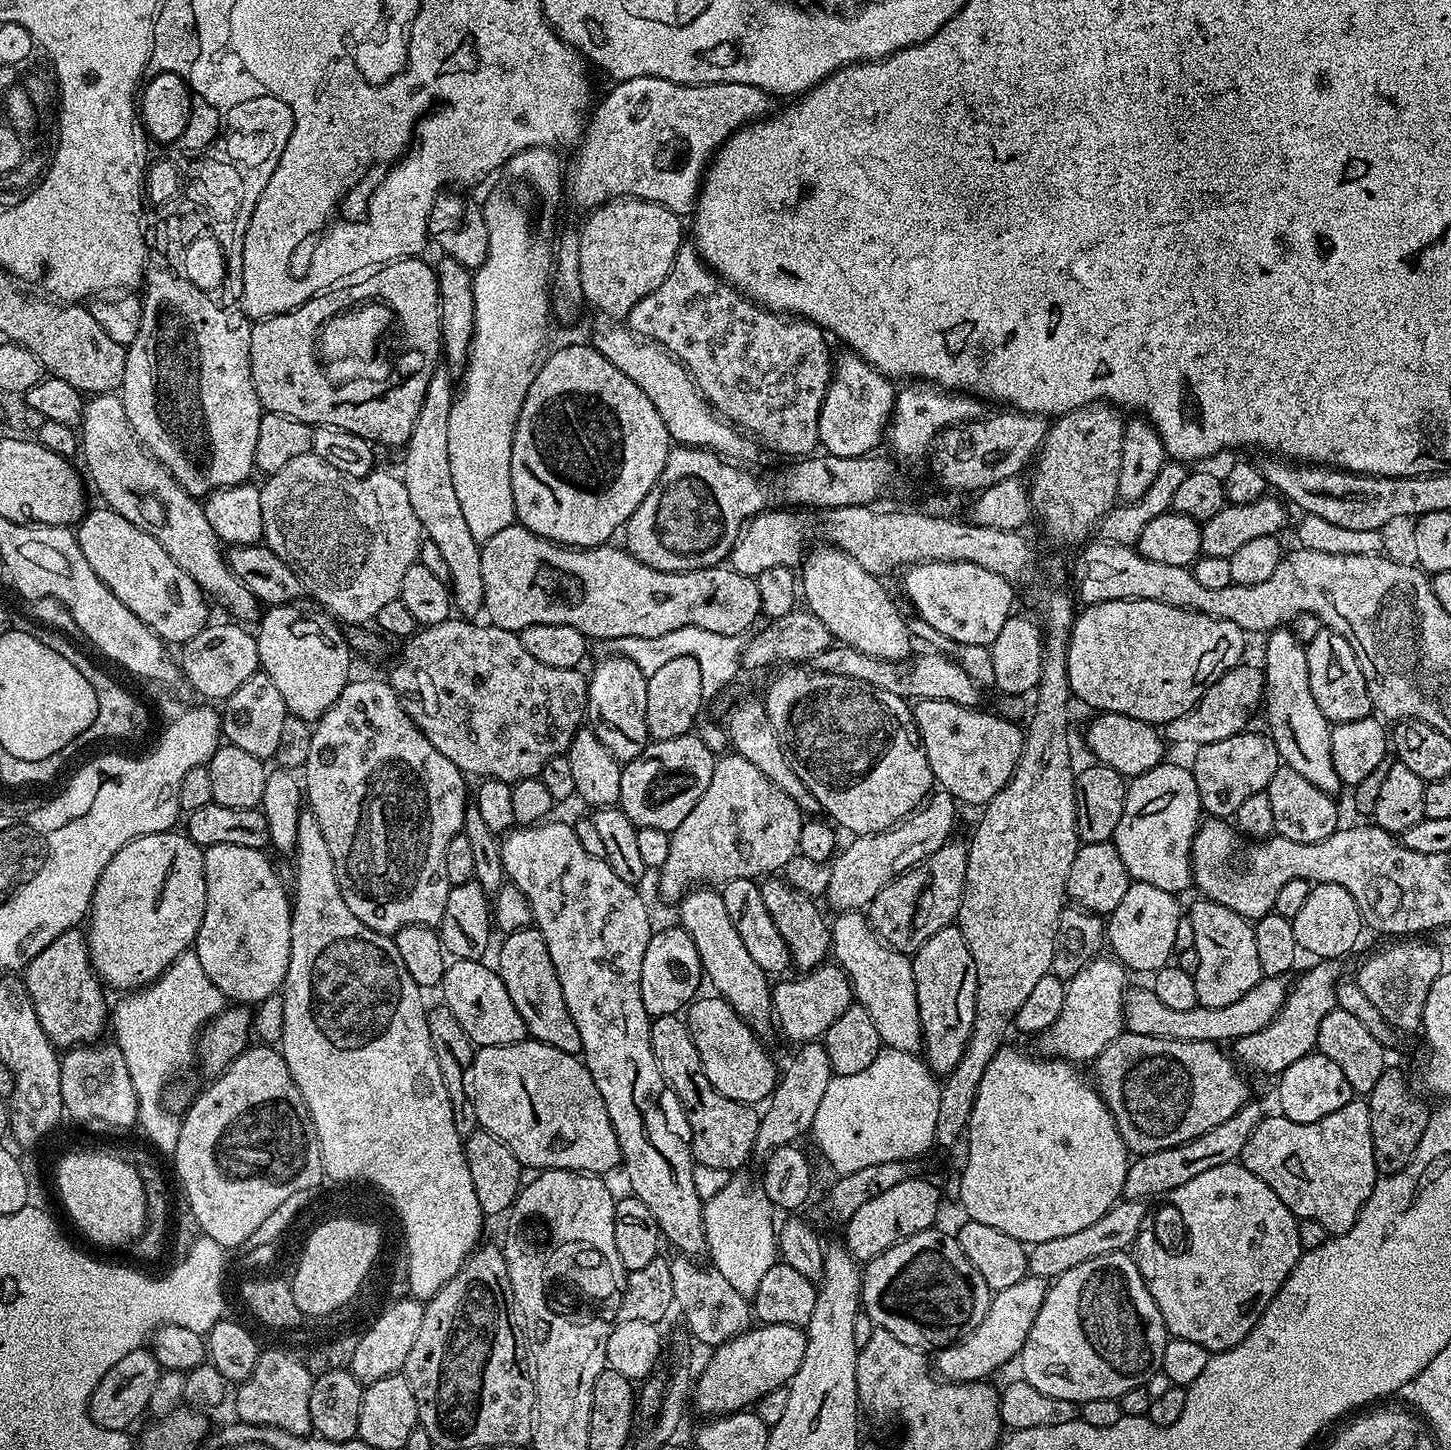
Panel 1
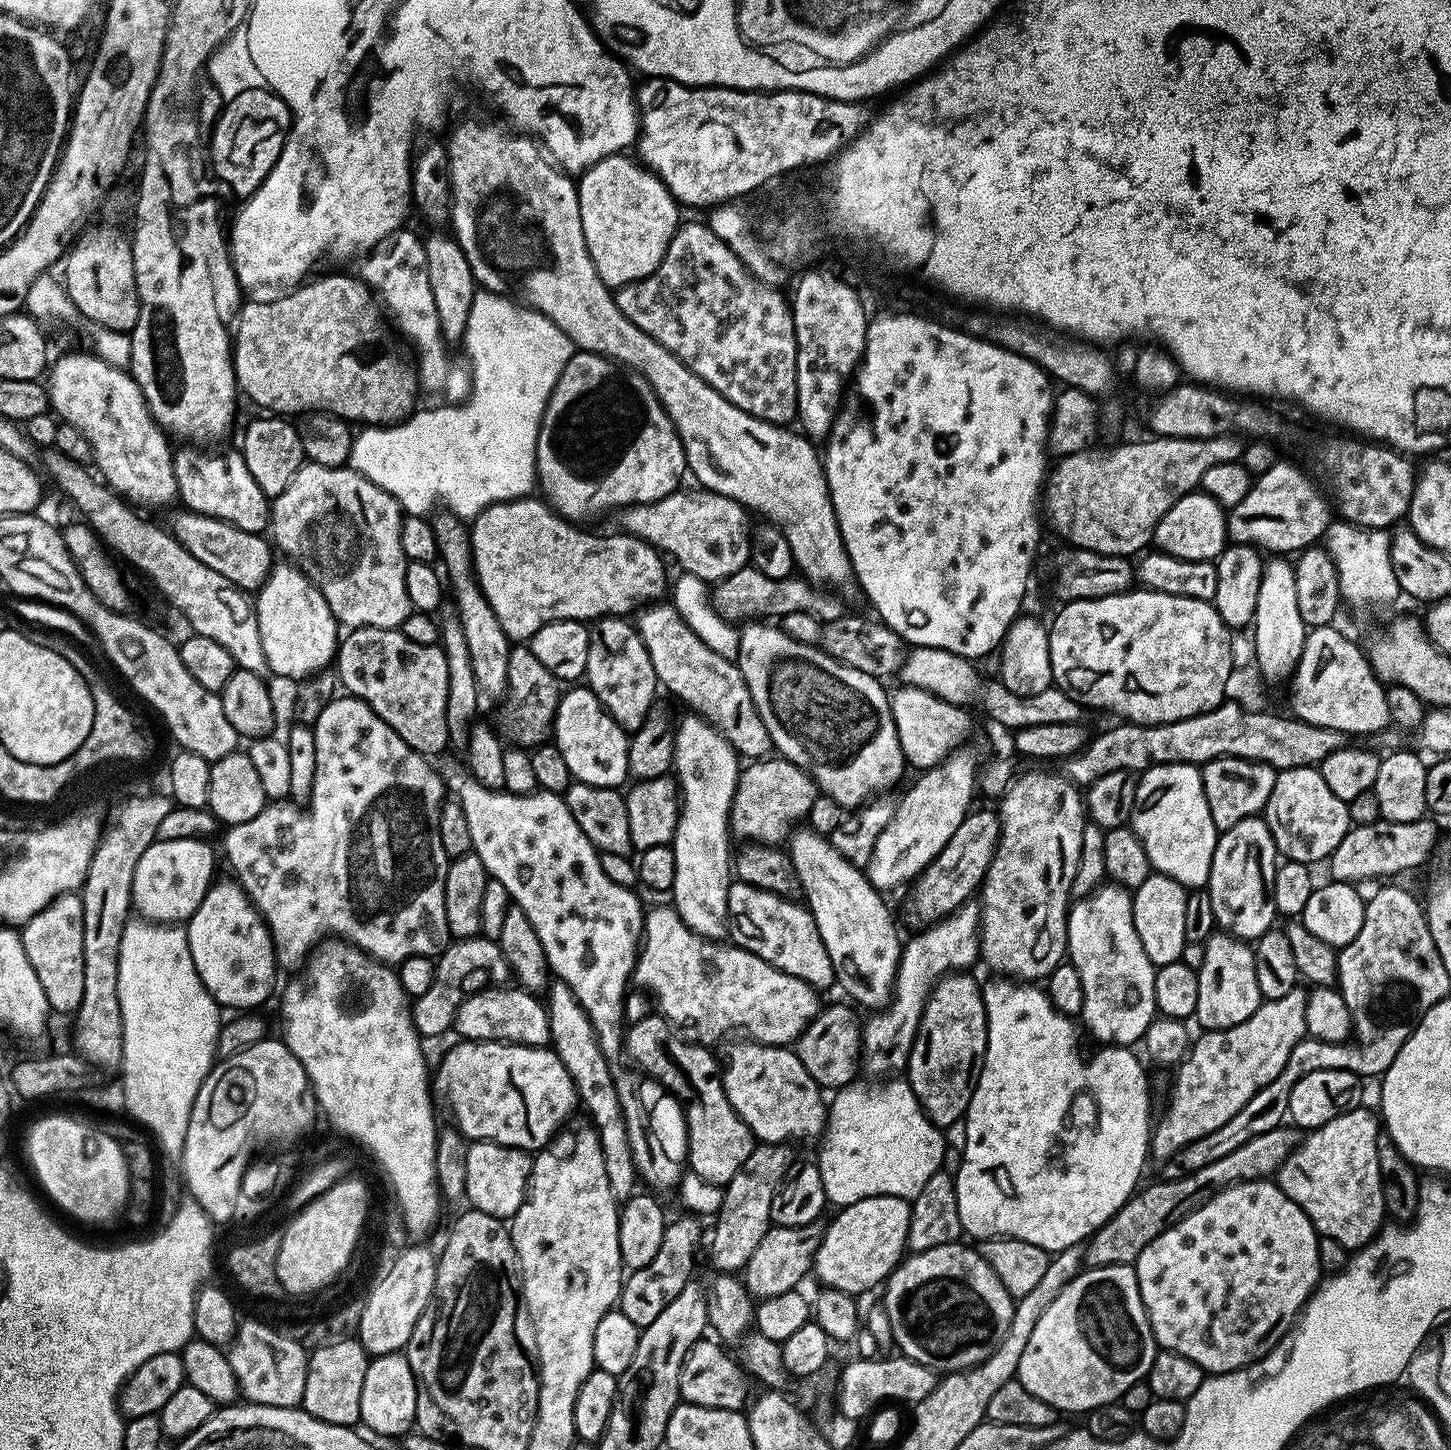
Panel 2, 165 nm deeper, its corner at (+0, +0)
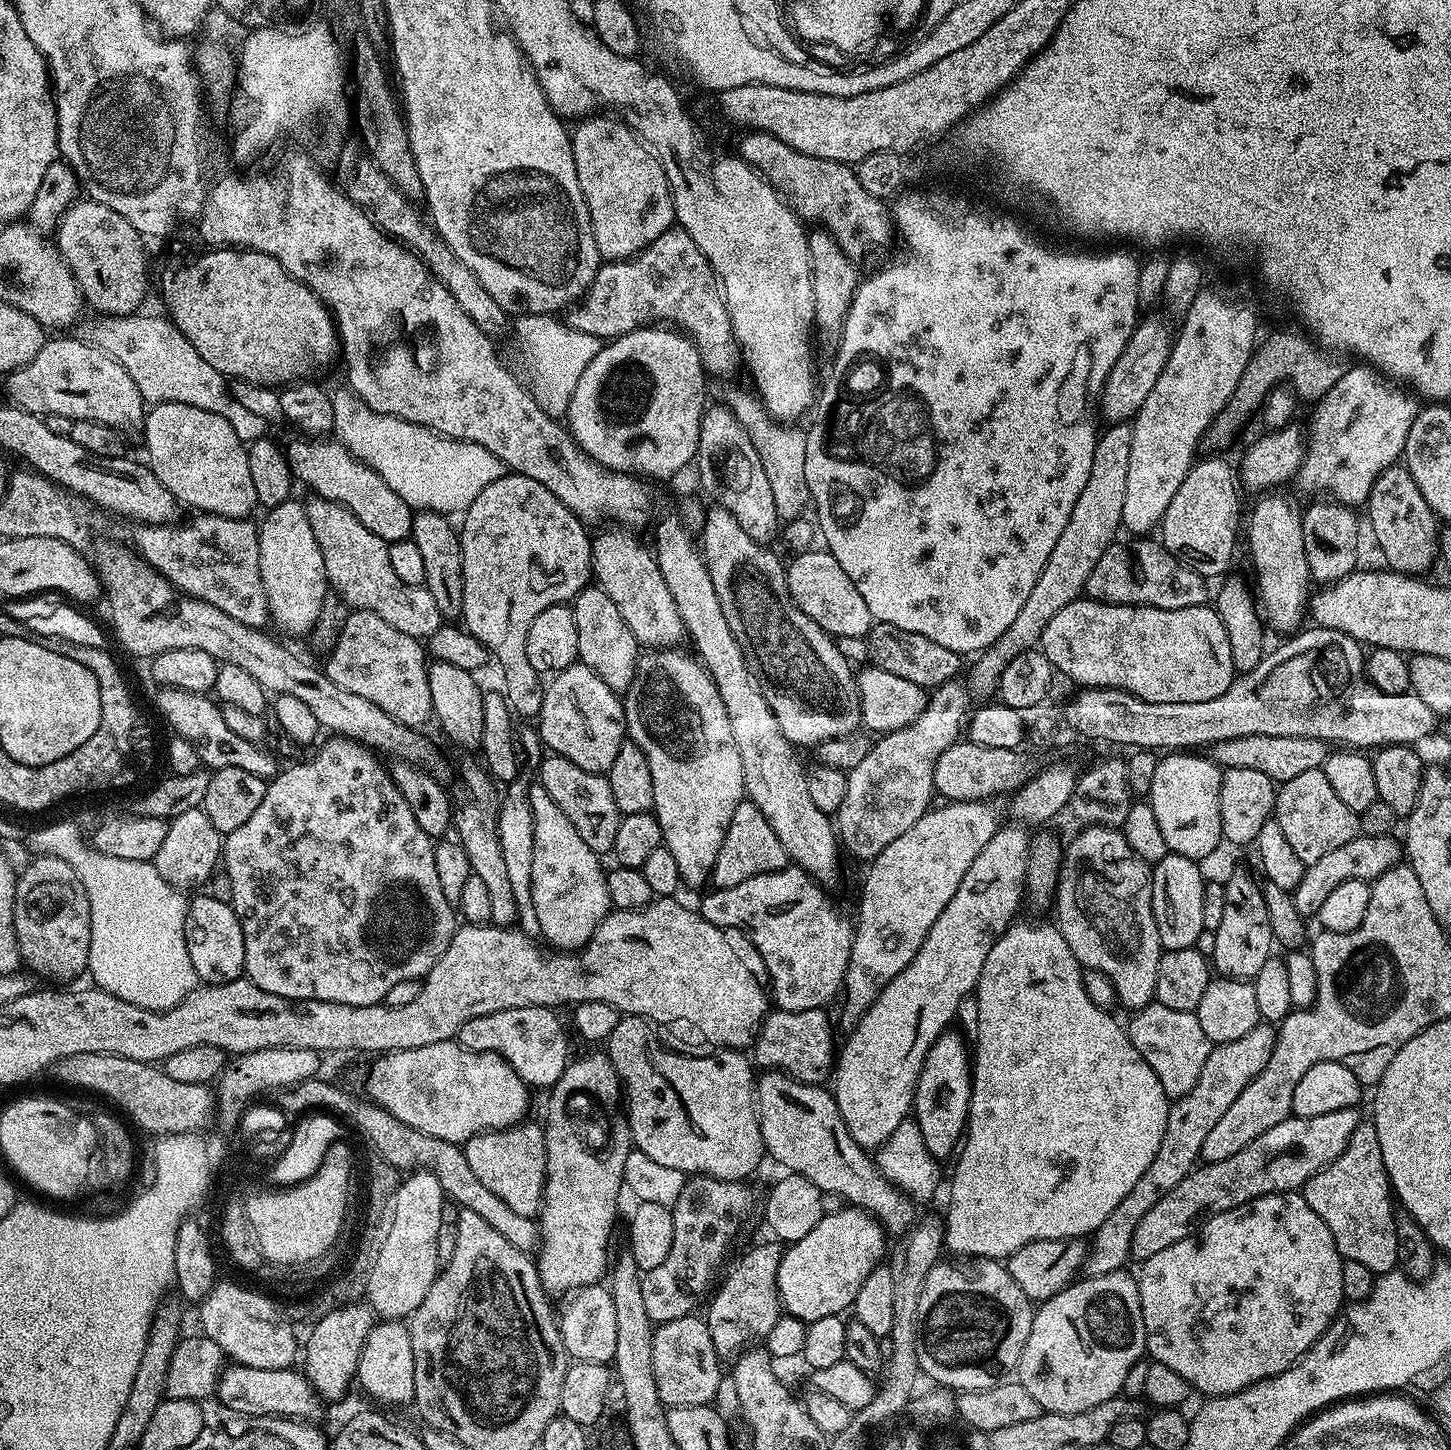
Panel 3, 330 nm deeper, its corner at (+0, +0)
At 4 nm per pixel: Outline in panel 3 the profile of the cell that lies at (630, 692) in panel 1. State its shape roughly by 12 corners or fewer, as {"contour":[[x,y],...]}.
{"contour":[[610,594],[570,604],[578,660],[622,694],[642,655]]}

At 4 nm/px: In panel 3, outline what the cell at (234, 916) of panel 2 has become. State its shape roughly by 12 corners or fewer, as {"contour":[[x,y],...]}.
{"contour":[[193,899],[184,933],[204,984],[244,976],[231,903]]}

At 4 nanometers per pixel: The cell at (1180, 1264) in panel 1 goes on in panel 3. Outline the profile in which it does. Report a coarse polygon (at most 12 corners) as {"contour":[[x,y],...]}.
{"contour":[[1299,1191],[1139,1265],[1146,1352],[1201,1397],[1282,1374],[1345,1307]]}

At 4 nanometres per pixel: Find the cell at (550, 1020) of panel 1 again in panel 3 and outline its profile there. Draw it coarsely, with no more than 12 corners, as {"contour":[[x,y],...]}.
{"contour":[[479,763],[460,768],[454,832],[490,893],[491,923],[516,923],[496,833],[498,788]]}

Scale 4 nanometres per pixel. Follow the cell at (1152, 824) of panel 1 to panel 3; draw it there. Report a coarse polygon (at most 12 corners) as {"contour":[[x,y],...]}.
{"contour":[[1176,750],[1157,759],[1150,803],[1173,856],[1222,844],[1222,769]]}

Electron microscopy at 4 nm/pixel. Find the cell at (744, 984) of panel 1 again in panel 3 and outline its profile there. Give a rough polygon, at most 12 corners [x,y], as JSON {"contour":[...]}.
{"contour":[[648,650],[624,693],[681,885],[712,879],[742,754],[695,655]]}

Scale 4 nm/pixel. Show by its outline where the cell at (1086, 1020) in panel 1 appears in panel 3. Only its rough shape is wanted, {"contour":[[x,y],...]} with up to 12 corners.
{"contour":[[1123,831],[1062,852],[1055,923],[1128,1010],[1162,955],[1152,868]]}

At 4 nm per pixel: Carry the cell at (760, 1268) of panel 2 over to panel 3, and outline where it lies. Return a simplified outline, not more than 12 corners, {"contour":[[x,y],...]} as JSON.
{"contour":[[779,1243],[752,1248],[715,1289],[720,1358],[767,1341],[782,1315]]}

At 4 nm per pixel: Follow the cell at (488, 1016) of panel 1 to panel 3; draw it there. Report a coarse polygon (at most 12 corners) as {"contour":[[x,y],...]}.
{"contour":[[551,1008],[470,1018],[458,1043],[548,1090],[570,1059]]}

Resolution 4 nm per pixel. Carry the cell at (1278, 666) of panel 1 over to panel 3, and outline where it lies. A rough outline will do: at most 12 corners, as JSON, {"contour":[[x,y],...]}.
{"contour":[[1264,494],[1247,517],[1267,627],[1305,623],[1312,575],[1302,516]]}

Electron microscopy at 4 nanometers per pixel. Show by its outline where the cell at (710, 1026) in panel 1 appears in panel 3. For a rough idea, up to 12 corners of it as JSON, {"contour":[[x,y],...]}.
{"contour":[[782,1072],[754,1095],[765,1153],[889,1237],[917,1201],[850,1138],[835,1095]]}

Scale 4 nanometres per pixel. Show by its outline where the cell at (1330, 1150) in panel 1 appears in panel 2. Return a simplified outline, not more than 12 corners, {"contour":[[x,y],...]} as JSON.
{"contour":[[1361,1106],[1311,1129],[1274,1183],[1349,1250],[1385,1227]]}

